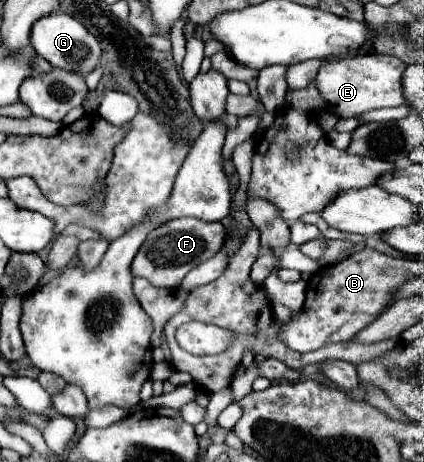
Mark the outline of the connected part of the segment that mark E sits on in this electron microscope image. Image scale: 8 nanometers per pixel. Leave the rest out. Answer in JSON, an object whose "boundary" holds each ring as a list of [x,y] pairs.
{"boundary":[[[367,53],[351,59],[341,59],[335,63],[323,63],[317,73],[317,91],[327,103],[327,109],[335,117],[355,117],[371,109],[381,107],[397,107],[405,103],[401,75],[405,71],[405,63],[395,55],[379,55]]]}

